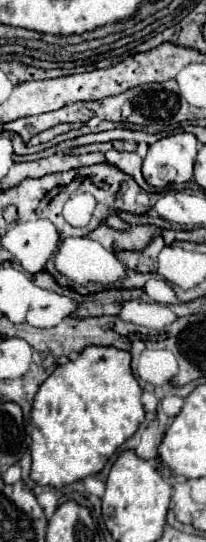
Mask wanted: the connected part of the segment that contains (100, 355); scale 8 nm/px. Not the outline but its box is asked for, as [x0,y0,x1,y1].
[31,347,145,489]

